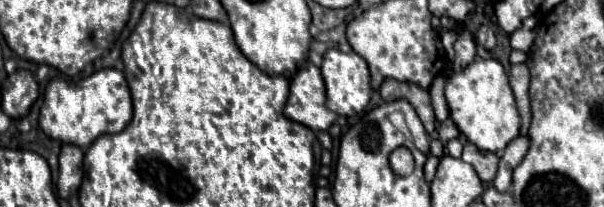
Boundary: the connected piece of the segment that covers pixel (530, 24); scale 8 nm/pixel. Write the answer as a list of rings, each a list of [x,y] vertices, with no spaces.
[[[530,16],[524,20],[522,28],[516,30],[512,36],[510,36],[510,46],[514,50],[522,50],[522,52],[528,52],[530,46],[534,44],[534,36],[536,36],[536,18]]]

